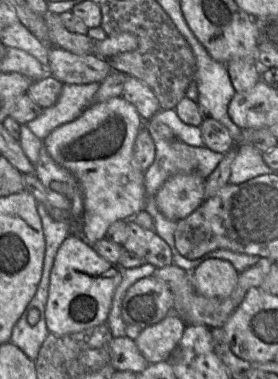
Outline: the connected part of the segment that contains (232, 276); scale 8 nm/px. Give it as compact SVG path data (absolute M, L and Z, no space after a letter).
M209 259L191 272L191 281L197 292L208 298L228 298L236 288L239 273L222 259Z

